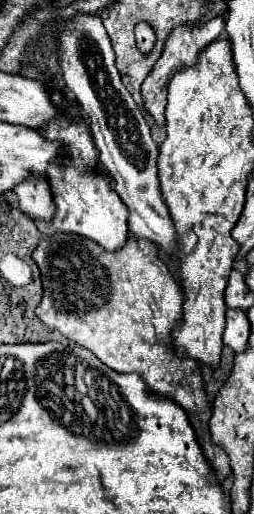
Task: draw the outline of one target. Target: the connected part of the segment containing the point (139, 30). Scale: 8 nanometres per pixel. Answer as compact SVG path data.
M138 23L136 29L134 29L134 35L136 35L136 47L142 51L142 55L148 55L154 47L154 41L156 41L156 35L154 35L154 29L148 25L148 23Z

